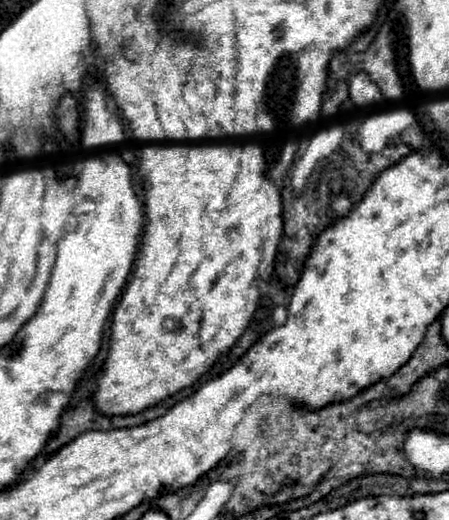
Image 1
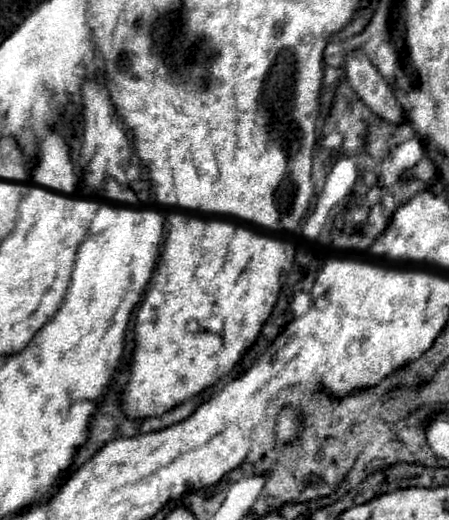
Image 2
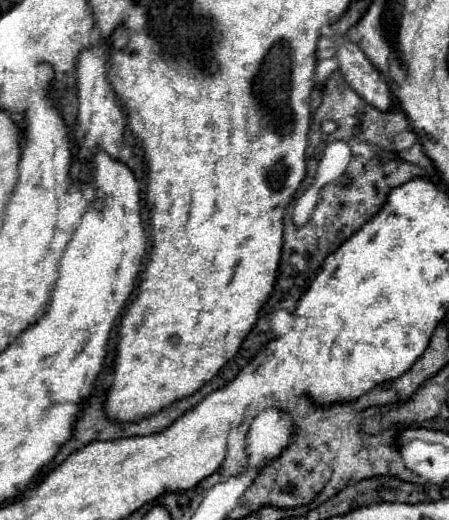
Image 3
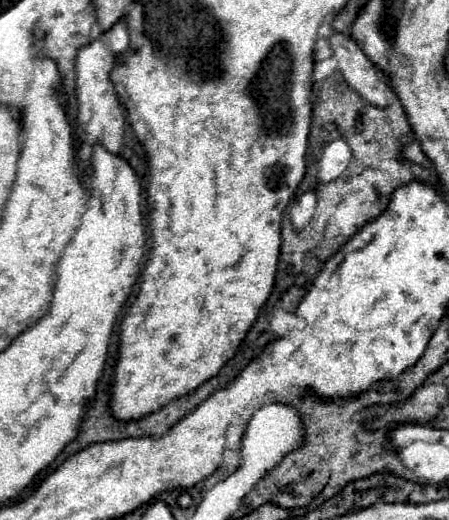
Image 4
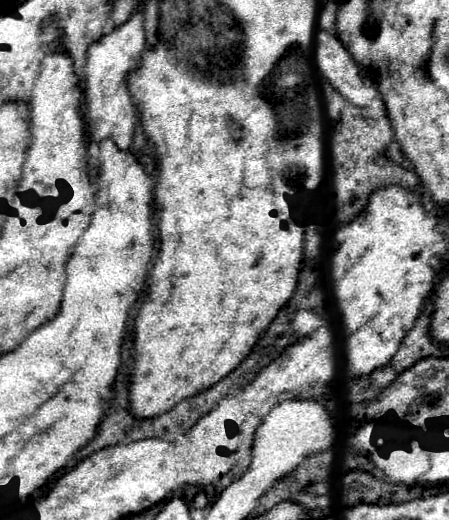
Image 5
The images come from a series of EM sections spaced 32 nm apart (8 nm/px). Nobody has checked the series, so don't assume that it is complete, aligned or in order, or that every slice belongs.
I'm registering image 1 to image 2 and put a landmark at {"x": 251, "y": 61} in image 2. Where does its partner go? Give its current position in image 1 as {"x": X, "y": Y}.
{"x": 250, "y": 60}

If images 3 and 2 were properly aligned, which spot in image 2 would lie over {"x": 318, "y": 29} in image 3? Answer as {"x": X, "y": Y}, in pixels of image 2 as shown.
{"x": 322, "y": 36}

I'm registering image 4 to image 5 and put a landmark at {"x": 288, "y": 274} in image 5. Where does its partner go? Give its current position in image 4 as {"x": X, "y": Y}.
{"x": 265, "y": 274}

